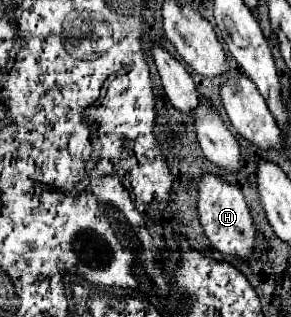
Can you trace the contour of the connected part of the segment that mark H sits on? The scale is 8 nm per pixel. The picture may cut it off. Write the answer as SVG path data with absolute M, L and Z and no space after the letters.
M203 171L199 175L199 187L197 187L197 215L203 225L205 235L209 237L211 245L217 251L231 253L241 259L249 259L249 255L253 251L255 227L253 227L253 219L249 215L249 207L245 203L245 197L237 185L223 181L215 173Z

